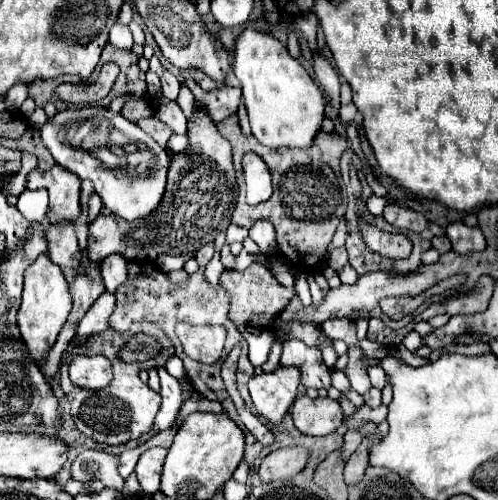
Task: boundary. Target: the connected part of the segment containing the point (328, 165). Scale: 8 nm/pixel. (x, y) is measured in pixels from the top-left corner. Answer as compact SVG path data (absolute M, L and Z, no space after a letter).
M231 114L231 118L219 122L217 130L219 134L223 134L223 138L231 142L235 166L239 166L245 152L255 152L265 160L273 176L273 196L257 206L247 206L241 184L231 222L251 228L259 218L271 220L277 230L281 256L285 256L295 270L313 272L333 238L339 220L345 216L347 210L347 192L343 188L339 172L339 156L347 148L347 138L337 132L329 134L319 130L319 134L315 134L315 142L311 142L307 150L267 150L263 144L255 142L251 134L247 136L241 130L237 114Z

